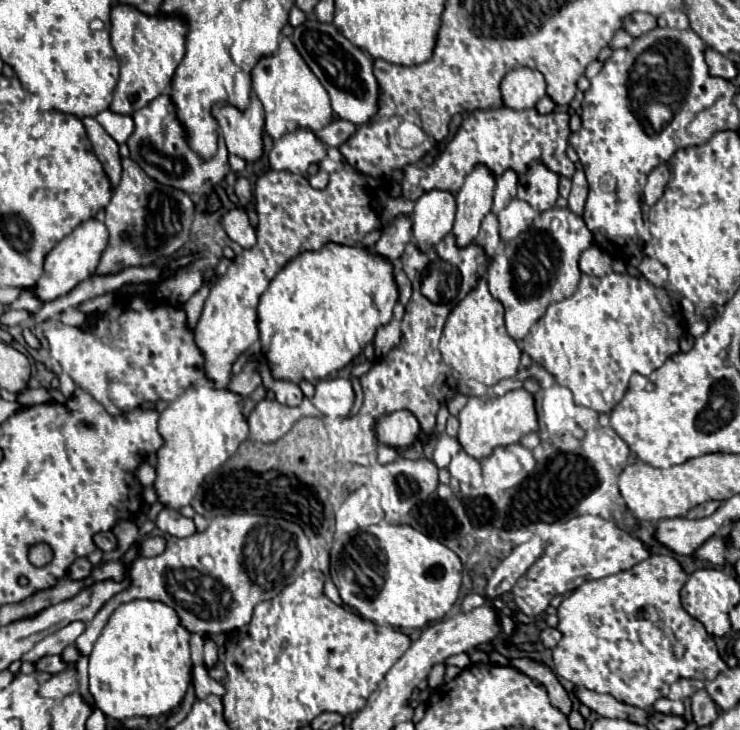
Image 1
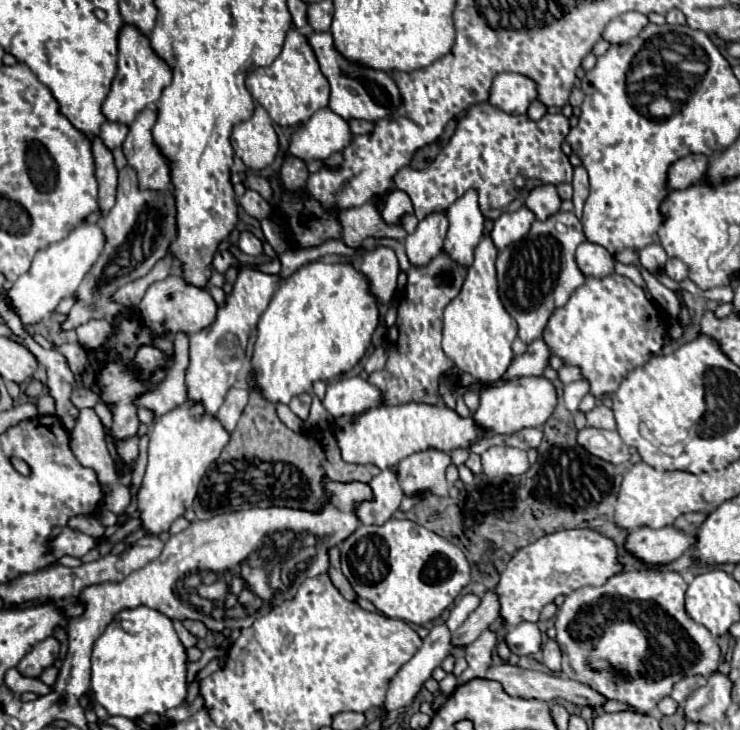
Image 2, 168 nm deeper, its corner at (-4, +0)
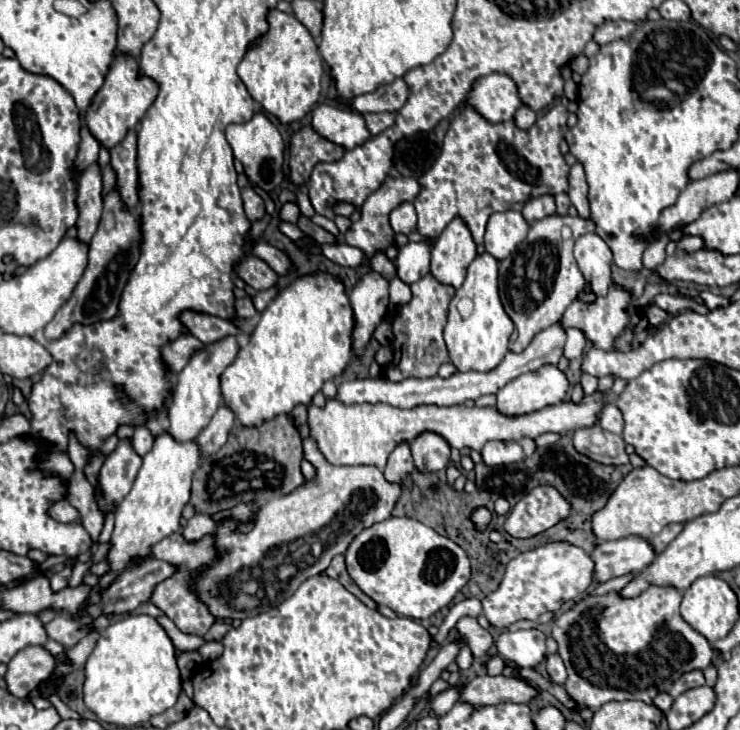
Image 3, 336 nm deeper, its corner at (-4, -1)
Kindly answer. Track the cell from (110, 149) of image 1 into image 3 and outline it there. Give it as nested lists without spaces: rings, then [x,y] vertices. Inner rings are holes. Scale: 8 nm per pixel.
[[[99,163],[89,165],[79,177],[79,191],[77,191],[77,207],[79,207],[79,241],[89,243],[95,235],[95,229],[101,219],[103,211],[103,181],[101,181],[101,167]]]

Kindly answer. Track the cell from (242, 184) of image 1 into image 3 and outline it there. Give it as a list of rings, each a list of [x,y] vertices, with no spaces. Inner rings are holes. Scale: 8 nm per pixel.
[[[245,187],[241,191],[241,197],[243,197],[243,205],[249,221],[257,221],[265,215],[265,201],[251,187]]]

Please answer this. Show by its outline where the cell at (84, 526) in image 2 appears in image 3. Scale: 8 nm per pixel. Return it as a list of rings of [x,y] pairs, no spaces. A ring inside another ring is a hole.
[[[61,499],[59,503],[55,503],[55,505],[49,509],[49,515],[51,515],[55,521],[61,521],[61,523],[79,523],[79,519],[81,519],[79,511],[77,511],[67,499]]]

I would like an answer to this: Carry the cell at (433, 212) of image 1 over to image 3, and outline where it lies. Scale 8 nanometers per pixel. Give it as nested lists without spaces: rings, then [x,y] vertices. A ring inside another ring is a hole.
[[[409,241],[407,245],[403,245],[395,261],[397,275],[409,285],[427,275],[431,263],[431,249],[433,245],[429,241],[419,241],[419,243]]]

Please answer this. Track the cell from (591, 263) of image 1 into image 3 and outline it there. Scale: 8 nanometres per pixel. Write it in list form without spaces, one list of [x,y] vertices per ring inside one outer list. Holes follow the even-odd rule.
[[[585,233],[575,243],[577,265],[589,283],[589,289],[597,295],[605,295],[611,285],[613,255],[607,243],[597,233]]]

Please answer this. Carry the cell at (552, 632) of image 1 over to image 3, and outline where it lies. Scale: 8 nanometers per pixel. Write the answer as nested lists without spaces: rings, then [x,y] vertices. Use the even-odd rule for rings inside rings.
[[[555,653],[555,655],[547,655],[545,663],[547,663],[547,673],[549,673],[551,681],[553,681],[553,683],[563,685],[563,683],[565,683],[565,679],[567,679],[567,671],[565,671],[563,659]]]

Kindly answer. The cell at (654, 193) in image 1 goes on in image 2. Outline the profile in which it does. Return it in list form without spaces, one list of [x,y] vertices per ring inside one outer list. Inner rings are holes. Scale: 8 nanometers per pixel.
[[[691,154],[681,160],[677,160],[669,168],[669,188],[671,190],[683,190],[693,186],[695,182],[701,182],[707,172],[709,158],[703,154]]]

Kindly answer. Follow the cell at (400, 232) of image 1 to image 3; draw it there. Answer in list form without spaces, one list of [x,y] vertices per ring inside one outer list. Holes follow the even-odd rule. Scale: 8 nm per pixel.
[[[369,271],[357,281],[349,299],[355,313],[353,347],[363,349],[369,343],[373,329],[385,317],[389,305],[389,281],[383,275]]]

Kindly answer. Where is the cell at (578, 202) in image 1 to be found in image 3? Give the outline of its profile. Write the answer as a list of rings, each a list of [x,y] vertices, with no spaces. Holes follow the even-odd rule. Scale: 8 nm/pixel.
[[[575,163],[569,173],[569,197],[575,209],[579,211],[579,217],[587,219],[589,217],[589,201],[587,201],[587,181],[585,181],[585,171],[581,163]]]

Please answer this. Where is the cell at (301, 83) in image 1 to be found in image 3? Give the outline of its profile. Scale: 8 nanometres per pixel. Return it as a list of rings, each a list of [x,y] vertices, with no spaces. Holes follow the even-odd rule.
[[[273,9],[269,13],[267,35],[249,47],[237,73],[249,95],[259,101],[269,115],[277,117],[281,123],[293,123],[303,119],[319,101],[325,69],[311,33],[307,33],[293,15]]]

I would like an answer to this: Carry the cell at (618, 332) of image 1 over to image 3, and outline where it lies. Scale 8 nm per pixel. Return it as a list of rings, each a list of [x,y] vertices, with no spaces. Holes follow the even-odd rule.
[[[611,283],[609,293],[605,297],[597,295],[597,299],[591,301],[591,303],[581,301],[581,299],[573,301],[565,311],[561,325],[563,325],[563,329],[569,329],[569,327],[579,329],[585,335],[585,339],[591,341],[593,347],[597,347],[597,349],[615,351],[615,341],[629,327],[633,315],[635,315],[635,311],[631,307],[631,291],[627,291],[625,287],[621,287],[617,283]]]

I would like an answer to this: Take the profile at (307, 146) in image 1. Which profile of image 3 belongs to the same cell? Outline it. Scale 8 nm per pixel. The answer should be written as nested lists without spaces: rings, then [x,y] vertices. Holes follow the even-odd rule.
[[[319,103],[313,109],[311,127],[323,139],[335,145],[341,145],[345,149],[353,149],[355,145],[361,145],[371,137],[359,113],[345,111],[333,105],[325,105],[325,103]]]

